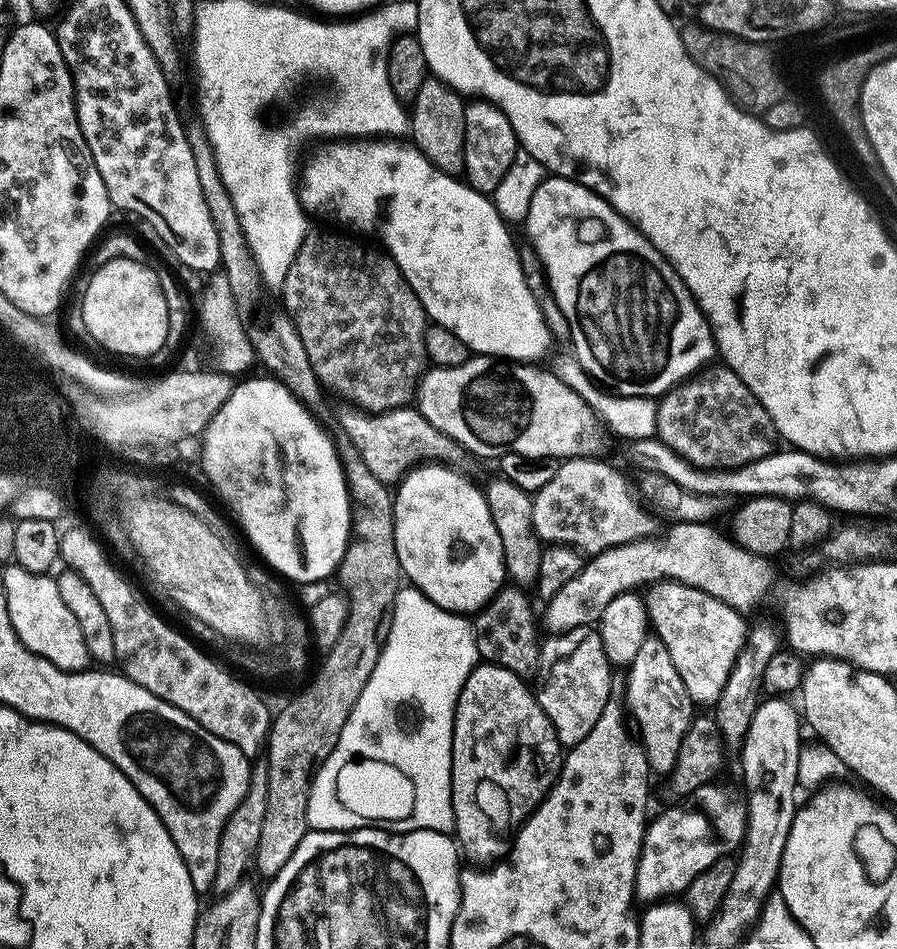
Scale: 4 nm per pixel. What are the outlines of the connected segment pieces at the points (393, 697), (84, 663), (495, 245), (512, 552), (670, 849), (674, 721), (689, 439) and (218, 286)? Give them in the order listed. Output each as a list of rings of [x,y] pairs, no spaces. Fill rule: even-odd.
[[[411,586],[401,587],[394,598],[394,614],[388,637],[384,643],[382,654],[374,666],[374,674],[370,674],[370,682],[362,686],[362,694],[358,694],[358,702],[354,702],[354,710],[350,710],[350,718],[346,718],[346,726],[342,726],[342,734],[338,738],[338,746],[326,758],[326,762],[312,777],[310,802],[308,803],[308,827],[318,832],[349,832],[355,828],[382,828],[385,832],[413,832],[414,830],[434,830],[435,832],[455,833],[454,806],[452,805],[452,735],[454,734],[454,714],[458,706],[458,698],[462,694],[462,686],[466,686],[466,678],[475,670],[480,655],[476,649],[474,624],[467,615],[459,612],[447,612],[442,606],[430,602],[426,594],[422,594]]]
[[[19,566],[8,567],[12,568],[5,570],[2,586],[6,590],[6,610],[10,614],[10,622],[18,634],[18,638],[34,654],[54,662],[54,666],[58,666],[62,670],[67,672],[85,671],[90,664],[86,638],[82,638],[82,630],[78,626],[78,618],[74,618],[74,614],[70,614],[70,609],[66,607],[66,602],[62,602],[62,598],[58,598],[58,586],[55,579],[48,574],[30,573]]]
[[[344,138],[339,142],[328,142],[325,148],[320,148],[316,153],[313,154],[312,157],[309,158],[308,161],[304,164],[304,177],[299,177],[298,180],[298,195],[300,198],[300,204],[304,207],[305,213],[309,217],[315,218],[315,216],[321,216],[324,220],[333,220],[336,224],[345,224],[348,228],[353,228],[356,232],[376,232],[376,236],[381,240],[383,251],[388,253],[394,262],[397,263],[397,266],[401,268],[402,274],[405,275],[406,281],[413,287],[414,294],[418,296],[421,300],[422,306],[425,308],[425,314],[431,323],[441,324],[446,330],[450,330],[450,334],[454,334],[458,338],[462,338],[462,342],[466,342],[466,346],[468,347],[469,353],[479,354],[482,356],[498,356],[505,360],[519,360],[521,362],[536,362],[541,358],[539,356],[545,357],[549,350],[553,347],[554,341],[552,339],[552,335],[548,333],[548,327],[546,326],[546,322],[542,318],[542,314],[538,310],[538,302],[534,302],[534,294],[530,294],[530,286],[526,286],[526,278],[522,274],[522,266],[520,265],[520,250],[517,244],[517,241],[512,241],[512,236],[508,231],[510,231],[509,225],[502,219],[502,217],[498,214],[498,210],[496,209],[495,203],[485,193],[479,192],[478,190],[474,190],[468,183],[466,183],[463,179],[457,178],[455,176],[451,176],[450,174],[446,174],[442,170],[438,170],[429,162],[425,156],[417,150],[416,145],[411,142],[405,142],[403,144],[403,139],[400,138]]]
[[[503,478],[495,479],[489,482],[488,488],[483,489],[483,494],[490,506],[490,518],[494,518],[494,526],[498,526],[498,538],[502,538],[504,570],[507,579],[515,587],[528,590],[535,585],[536,579],[540,576],[544,553],[542,541],[532,525],[534,518],[532,496],[526,490],[514,486],[514,482]]]
[[[715,783],[706,784],[694,790],[683,801],[681,808],[668,808],[661,816],[653,815],[644,829],[644,845],[640,851],[640,861],[636,867],[637,901],[660,902],[672,898],[675,892],[683,893],[714,861],[735,853],[744,843],[746,808],[743,803],[735,804]]]
[[[649,634],[642,646],[638,646],[638,654],[634,654],[634,662],[627,665],[626,672],[626,708],[638,729],[644,753],[648,755],[648,767],[653,773],[671,773],[682,738],[694,719],[694,701],[686,686],[682,686],[682,678],[678,678],[666,642],[655,634]]]
[[[727,365],[702,368],[661,397],[656,409],[657,439],[683,460],[708,471],[741,468],[768,457],[778,446],[773,420],[750,388]]]
[[[216,272],[207,279],[200,301],[202,301],[200,320],[210,346],[210,352],[198,355],[194,350],[187,351],[185,349],[179,357],[179,360],[181,360],[180,363],[178,360],[178,368],[186,372],[194,372],[203,368],[228,373],[233,376],[244,374],[240,372],[246,371],[252,362],[255,363],[255,349],[251,337],[246,336],[246,330],[240,318],[241,313],[236,301],[231,297],[229,282],[225,273]]]

